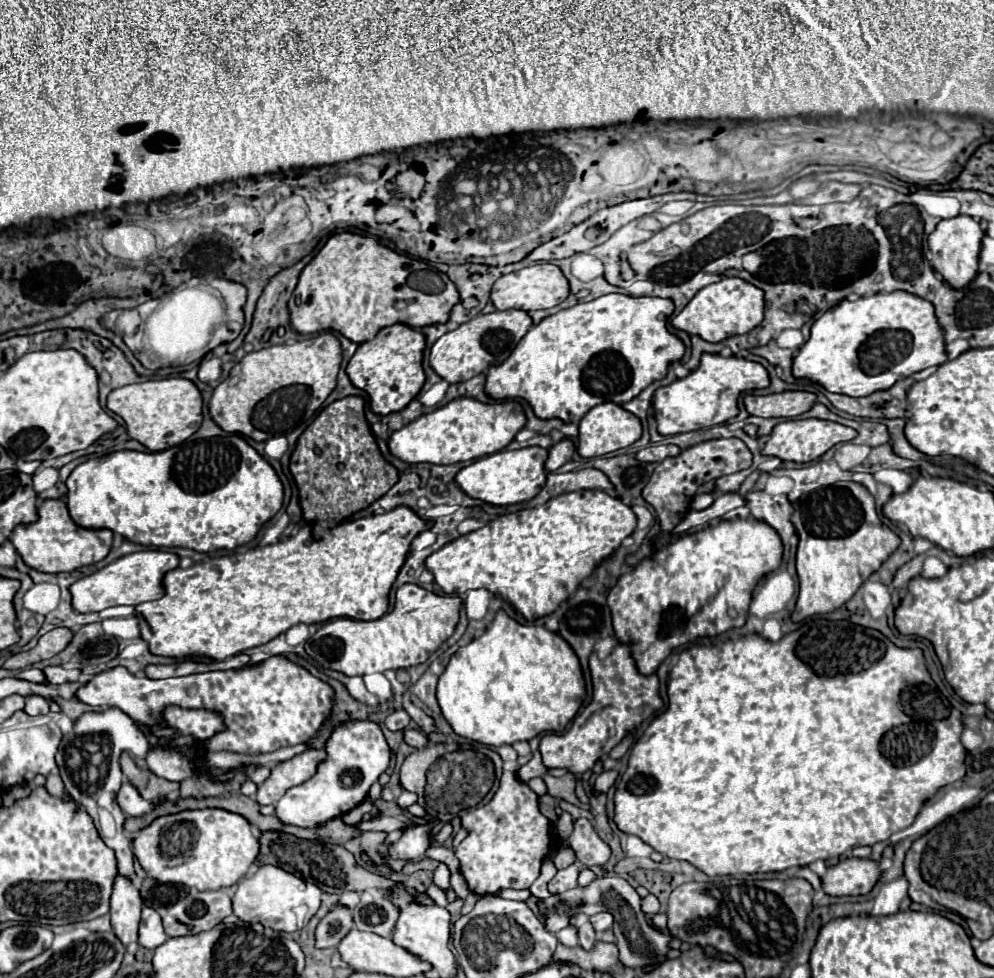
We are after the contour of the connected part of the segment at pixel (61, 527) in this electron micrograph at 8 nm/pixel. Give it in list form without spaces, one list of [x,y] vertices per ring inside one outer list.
[[[44,500],[38,508],[38,520],[16,526],[10,540],[30,568],[38,572],[72,572],[106,558],[112,546],[112,530],[82,528],[70,518],[64,500]]]

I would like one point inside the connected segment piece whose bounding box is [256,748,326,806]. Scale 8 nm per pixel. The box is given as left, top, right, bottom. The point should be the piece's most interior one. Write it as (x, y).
(296, 770)

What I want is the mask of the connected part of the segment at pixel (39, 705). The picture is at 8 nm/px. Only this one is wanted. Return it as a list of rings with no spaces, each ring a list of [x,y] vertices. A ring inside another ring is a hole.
[[[28,696],[28,698],[26,698],[26,708],[24,708],[24,712],[30,714],[30,716],[48,714],[48,712],[50,712],[48,700],[42,698],[42,696]]]

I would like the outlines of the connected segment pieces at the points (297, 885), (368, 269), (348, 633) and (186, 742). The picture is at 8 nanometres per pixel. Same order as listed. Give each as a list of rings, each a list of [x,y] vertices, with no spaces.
[[[266,864],[238,882],[236,894],[232,896],[232,912],[243,922],[260,922],[262,926],[268,926],[276,932],[296,932],[298,924],[294,910],[298,906],[306,906],[304,922],[308,922],[320,908],[320,894],[322,892],[316,884],[308,884],[278,866]]]
[[[352,232],[334,234],[302,270],[288,302],[290,322],[300,334],[310,336],[322,330],[334,330],[356,344],[372,340],[378,330],[398,322],[412,328],[446,322],[452,306],[460,300],[456,286],[448,276],[442,276],[444,288],[438,292],[412,288],[408,286],[408,276],[416,270],[410,256],[378,244],[372,236]]]
[[[404,584],[398,588],[394,610],[378,620],[352,620],[336,618],[316,630],[304,644],[310,658],[320,666],[338,670],[346,676],[364,676],[372,672],[398,670],[422,664],[430,654],[452,636],[462,600],[458,596],[438,596],[416,584]]]
[[[170,706],[164,710],[164,722],[178,730],[176,740],[170,746],[188,746],[192,748],[196,740],[206,740],[216,730],[224,728],[222,718],[210,710],[184,710],[178,706]]]

